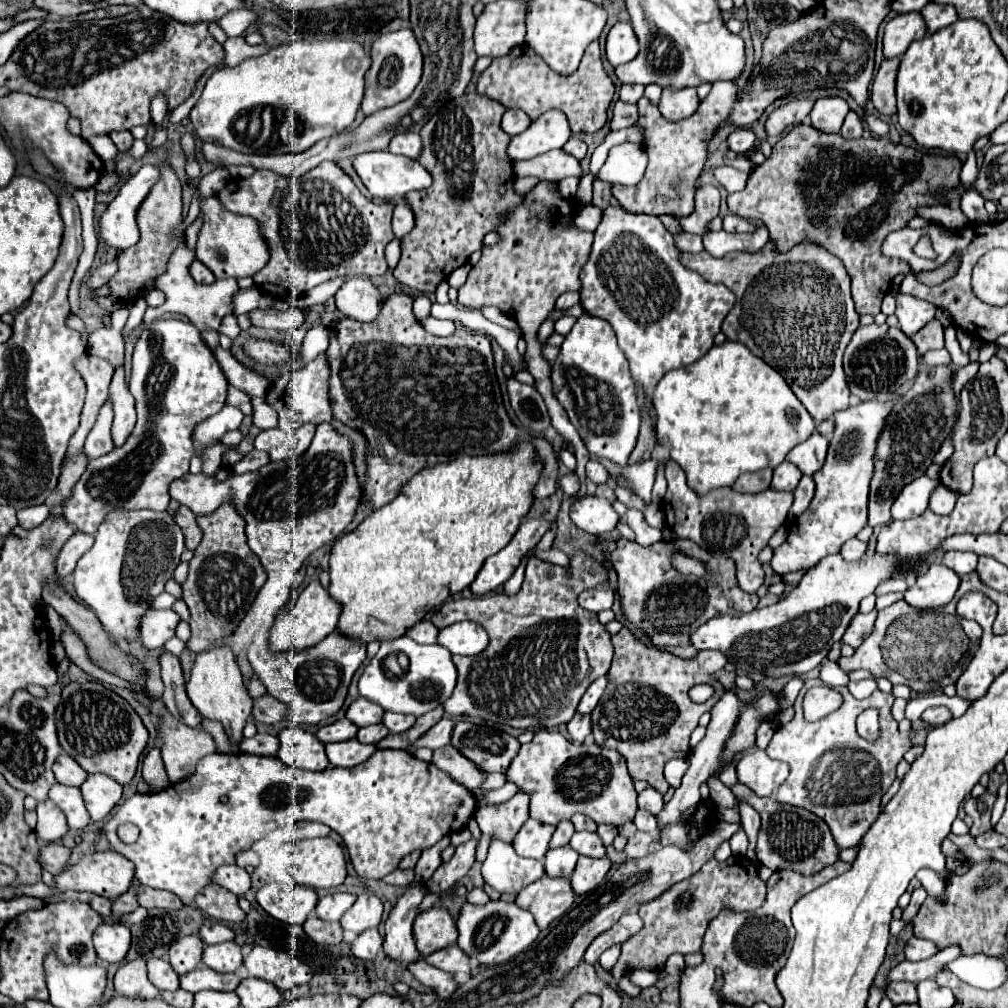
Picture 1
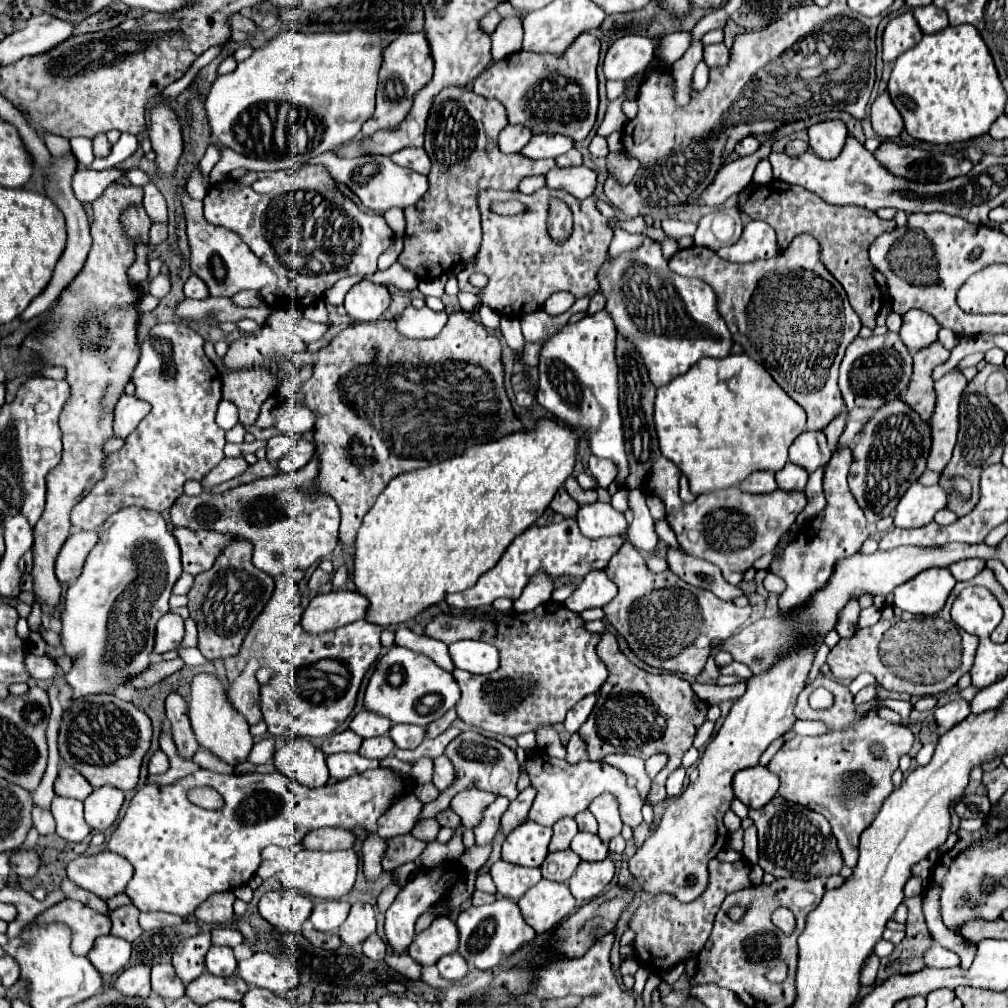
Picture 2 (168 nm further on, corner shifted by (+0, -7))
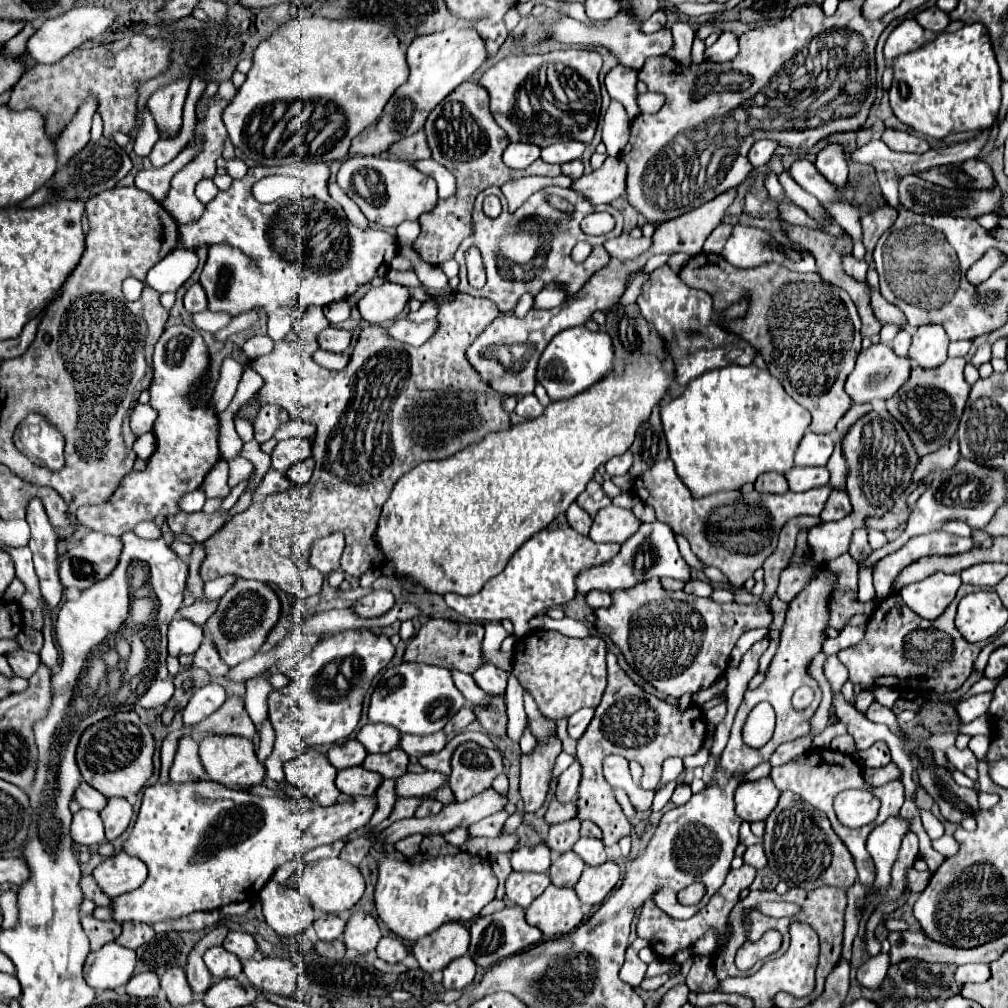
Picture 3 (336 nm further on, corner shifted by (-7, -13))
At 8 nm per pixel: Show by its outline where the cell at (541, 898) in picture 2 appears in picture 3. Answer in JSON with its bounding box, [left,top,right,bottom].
[526,885,584,937]

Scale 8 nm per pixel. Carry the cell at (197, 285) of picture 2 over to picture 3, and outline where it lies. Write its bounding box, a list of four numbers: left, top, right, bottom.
[184,283,208,313]

